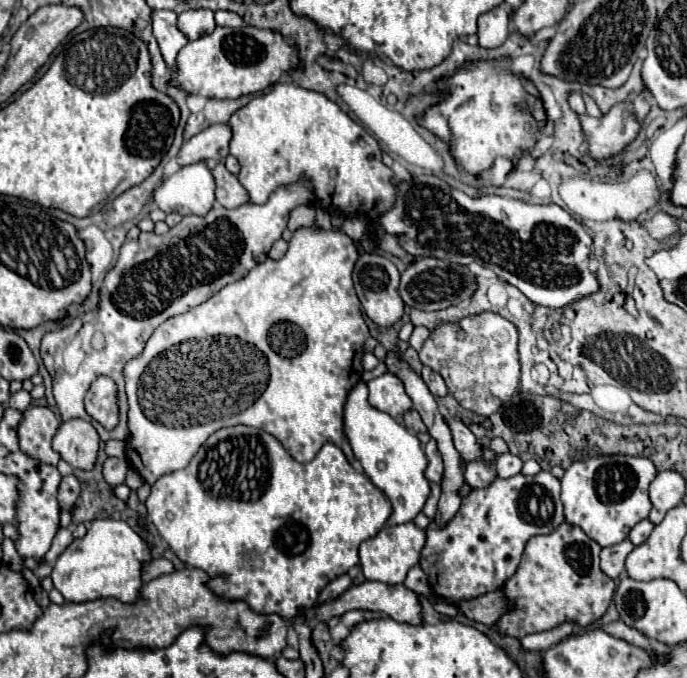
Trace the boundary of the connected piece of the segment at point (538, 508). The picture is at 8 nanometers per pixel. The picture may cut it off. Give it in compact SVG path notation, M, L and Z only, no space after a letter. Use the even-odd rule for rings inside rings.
M540 471L532 477L520 473L510 479L496 477L488 487L472 489L462 499L458 513L444 527L438 527L434 521L426 527L426 545L420 551L420 567L428 575L428 583L436 595L448 601L472 599L476 595L500 589L504 585L504 579L508 579L516 571L520 555L524 551L524 543L534 535L552 533L560 523L564 523L560 481L552 473Z

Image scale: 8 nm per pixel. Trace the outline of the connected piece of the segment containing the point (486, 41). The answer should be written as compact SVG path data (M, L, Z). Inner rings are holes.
M494 7L492 11L478 17L478 43L480 47L498 47L510 35L510 17L504 7Z

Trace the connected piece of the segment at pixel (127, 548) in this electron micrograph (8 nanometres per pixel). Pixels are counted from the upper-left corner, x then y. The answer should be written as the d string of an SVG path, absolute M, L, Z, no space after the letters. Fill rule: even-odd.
M94 519L82 539L74 539L52 567L54 587L66 601L82 603L114 597L122 603L134 603L142 589L142 563L152 561L148 541L122 519Z

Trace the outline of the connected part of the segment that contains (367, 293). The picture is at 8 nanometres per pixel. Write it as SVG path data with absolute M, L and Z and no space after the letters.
M356 241L356 249L358 249L358 261L354 265L352 279L354 279L354 287L356 287L356 293L358 293L358 299L360 299L360 303L364 307L364 313L376 325L380 325L380 327L392 327L404 315L404 301L402 301L402 297L398 293L400 273L398 273L396 265L392 261L388 261L386 257L378 255L378 253L364 251L358 241Z

